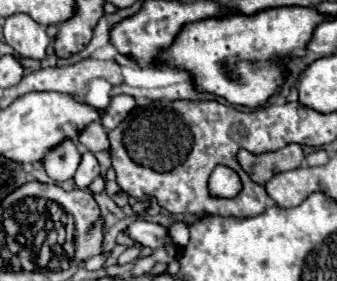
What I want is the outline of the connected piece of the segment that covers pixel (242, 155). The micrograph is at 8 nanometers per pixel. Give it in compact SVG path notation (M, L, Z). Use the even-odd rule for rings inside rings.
M288 144L288 146L284 146L276 152L268 152L268 154L252 154L248 150L238 152L238 162L242 164L242 168L248 172L248 176L256 184L262 184L262 186L274 174L298 168L302 164L302 158L304 158L302 146L296 146L296 144Z

